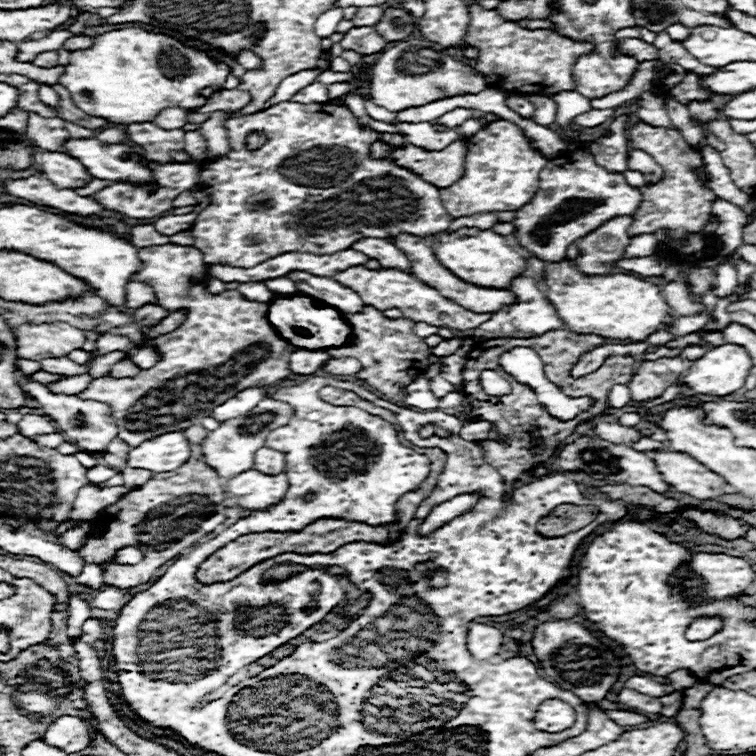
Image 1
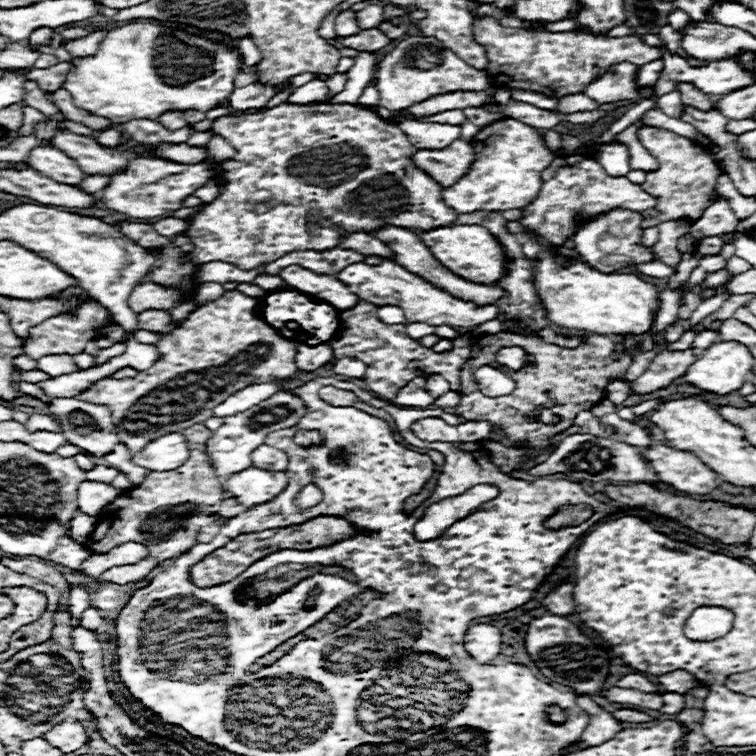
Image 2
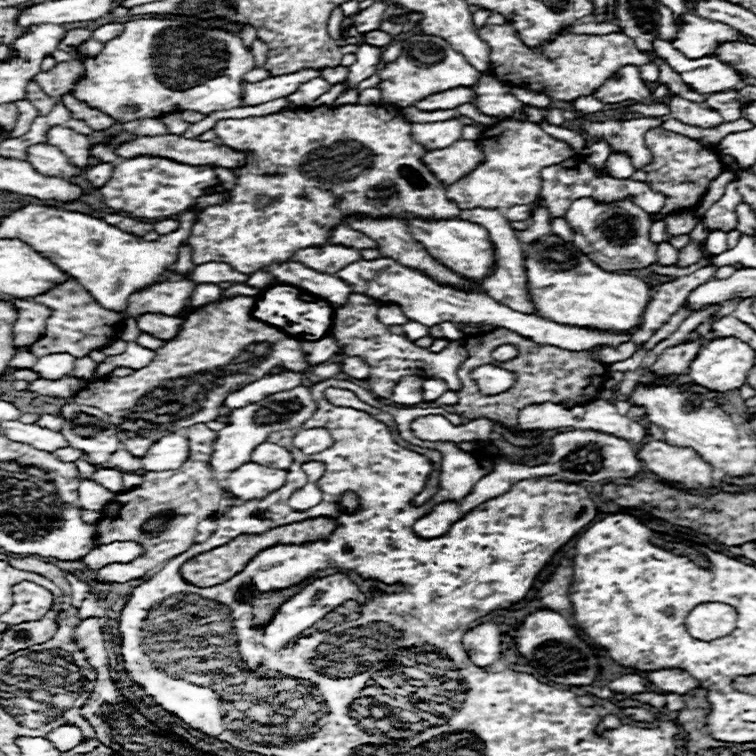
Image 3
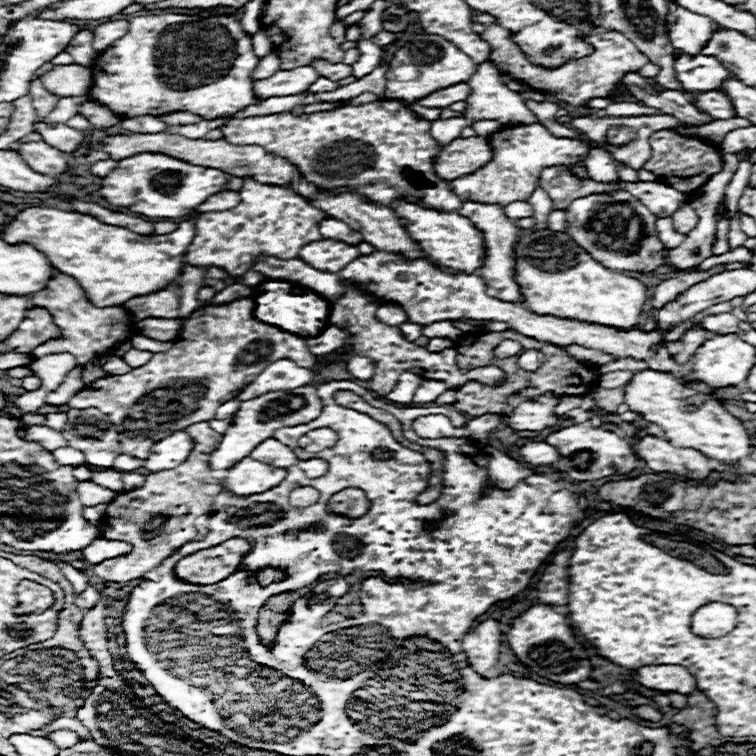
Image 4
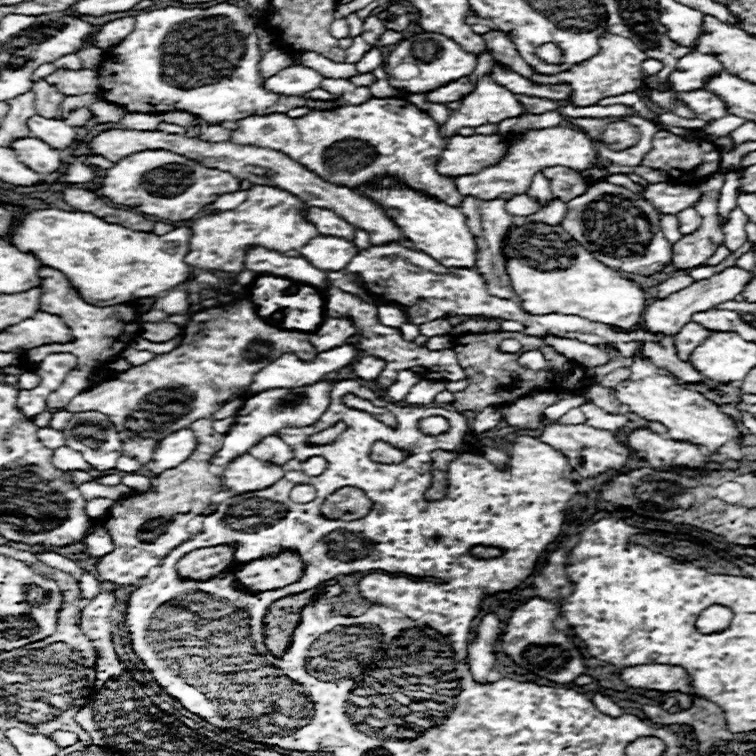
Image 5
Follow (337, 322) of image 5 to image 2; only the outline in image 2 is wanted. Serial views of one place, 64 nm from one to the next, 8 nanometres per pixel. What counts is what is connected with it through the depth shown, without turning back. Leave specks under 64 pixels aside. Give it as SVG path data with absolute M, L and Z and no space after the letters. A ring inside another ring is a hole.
M330 342L326 344L318 344L318 346L308 346L308 344L298 344L298 354L296 354L296 362L298 368L304 372L312 372L324 364L330 364L334 358L332 346Z

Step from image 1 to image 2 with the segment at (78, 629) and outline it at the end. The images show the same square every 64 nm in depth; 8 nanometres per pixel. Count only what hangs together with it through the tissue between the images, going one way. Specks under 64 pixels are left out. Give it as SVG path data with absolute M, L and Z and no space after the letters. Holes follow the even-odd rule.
M74 586L70 590L68 606L70 606L70 612L72 612L72 626L80 626L80 616L90 606L88 604L88 592L82 586Z

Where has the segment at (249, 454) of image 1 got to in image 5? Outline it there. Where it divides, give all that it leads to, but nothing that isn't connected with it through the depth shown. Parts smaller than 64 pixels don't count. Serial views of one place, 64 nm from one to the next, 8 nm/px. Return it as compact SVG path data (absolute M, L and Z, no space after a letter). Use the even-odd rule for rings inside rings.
M322 380L312 386L304 386L304 388L290 388L290 390L274 388L274 390L260 392L252 398L246 398L244 406L236 412L236 420L234 420L232 428L224 436L224 444L222 444L220 452L216 452L216 456L214 456L214 464L218 464L218 466L228 464L228 460L234 460L236 456L242 456L244 452L248 452L252 448L252 444L256 444L256 440L262 440L264 436L270 436L272 432L278 434L278 430L282 430L288 424L308 426L308 424L318 422L320 416L330 406L332 384L334 384L332 380Z

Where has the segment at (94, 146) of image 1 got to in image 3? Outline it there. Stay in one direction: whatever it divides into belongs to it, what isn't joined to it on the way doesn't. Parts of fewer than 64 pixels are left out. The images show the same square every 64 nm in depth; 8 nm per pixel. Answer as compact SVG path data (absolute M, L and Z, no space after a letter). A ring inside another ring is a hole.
M52 126L46 136L48 136L48 140L46 140L48 144L56 144L56 148L60 148L78 166L90 164L90 148L92 146L84 134L78 134L64 126Z

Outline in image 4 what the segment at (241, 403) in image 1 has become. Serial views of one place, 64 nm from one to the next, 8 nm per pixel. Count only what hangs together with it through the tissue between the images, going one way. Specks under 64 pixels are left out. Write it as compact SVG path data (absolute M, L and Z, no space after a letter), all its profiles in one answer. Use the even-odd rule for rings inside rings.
M282 358L282 360L272 362L268 368L264 368L264 372L260 372L254 378L254 382L248 384L236 398L238 400L250 400L250 398L256 398L260 394L274 392L274 390L300 388L306 384L312 384L316 376L318 376L318 370L302 368L296 362Z

